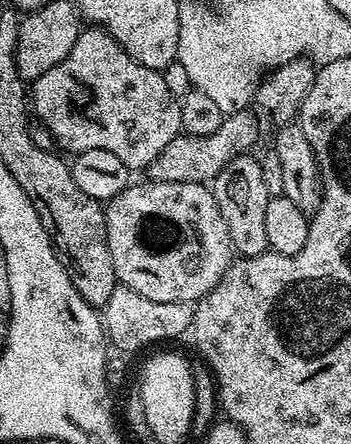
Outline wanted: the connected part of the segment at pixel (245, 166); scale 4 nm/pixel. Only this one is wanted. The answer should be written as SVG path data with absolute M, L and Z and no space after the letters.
M253 153L236 155L212 180L211 190L219 205L219 213L223 213L223 221L227 221L227 233L231 233L234 252L247 259L264 255L269 250L265 210L271 196L267 193L267 185L263 185L260 158L256 154L253 156Z

